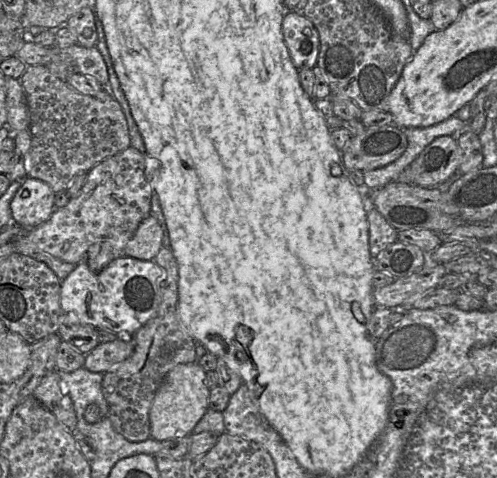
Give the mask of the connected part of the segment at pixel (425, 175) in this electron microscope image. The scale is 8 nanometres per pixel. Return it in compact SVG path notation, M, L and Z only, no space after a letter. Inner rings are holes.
M452 135L434 139L405 169L406 181L422 187L447 186L460 164L460 149L457 138Z

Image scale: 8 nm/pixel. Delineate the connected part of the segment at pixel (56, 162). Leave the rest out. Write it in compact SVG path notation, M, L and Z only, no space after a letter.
M29 65L20 77L30 115L31 148L27 177L47 183L55 193L67 190L73 178L130 146L130 135L121 105L107 90L97 96L84 95L52 74L44 65Z

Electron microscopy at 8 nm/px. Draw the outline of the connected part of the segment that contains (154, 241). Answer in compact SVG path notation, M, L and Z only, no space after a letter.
M151 214L138 226L124 248L124 256L153 260L163 247L163 231L158 220Z

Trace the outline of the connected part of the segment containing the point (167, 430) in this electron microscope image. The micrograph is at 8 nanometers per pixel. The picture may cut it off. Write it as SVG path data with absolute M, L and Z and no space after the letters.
M197 362L175 366L167 373L155 393L149 412L150 437L158 441L166 441L190 436L195 425L209 409L209 393L206 372Z

